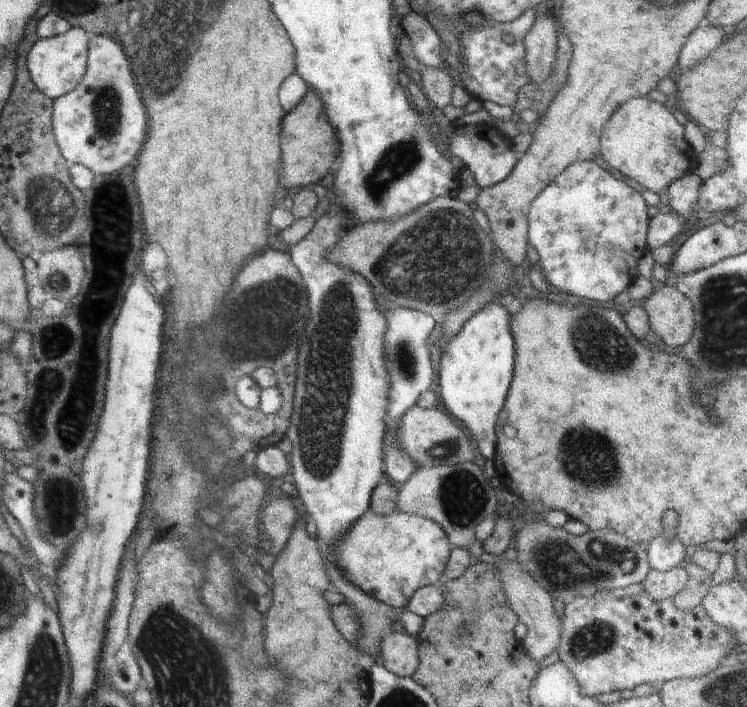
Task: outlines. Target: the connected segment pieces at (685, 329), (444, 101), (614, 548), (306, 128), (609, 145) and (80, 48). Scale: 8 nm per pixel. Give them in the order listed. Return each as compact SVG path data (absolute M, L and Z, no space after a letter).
M657 284L655 291L641 302L649 318L652 332L661 336L668 346L684 346L692 336L695 327L693 304L674 286Z
M426 67L422 72L422 90L430 104L443 109L451 102L452 90L456 83L452 73L434 67Z
M546 521L523 523L522 528L514 534L513 546L517 550L516 560L528 571L540 587L546 589L553 600L564 604L578 597L589 597L601 590L621 589L631 584L642 585L651 566L648 562L647 545L630 542L625 535L616 531L598 529L588 530L581 535L565 531L564 528L550 526Z
M308 92L302 102L292 108L282 120L282 152L284 152L284 166L280 170L280 182L287 192L324 182L331 177L334 162L338 162L339 136L331 125L326 112L322 110L322 102L318 102L318 94Z
M647 96L632 97L614 111L602 127L599 150L608 166L658 195L677 178L694 172L698 155L686 140L684 125L678 123L670 104L664 105Z
M70 27L61 35L38 39L27 56L27 67L38 90L53 101L74 90L82 80L87 67L90 35L82 27Z

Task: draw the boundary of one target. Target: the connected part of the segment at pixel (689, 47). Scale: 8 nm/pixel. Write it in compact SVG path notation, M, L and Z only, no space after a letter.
M702 22L688 36L679 52L676 73L682 74L706 55L709 55L717 46L720 46L727 35L722 27Z

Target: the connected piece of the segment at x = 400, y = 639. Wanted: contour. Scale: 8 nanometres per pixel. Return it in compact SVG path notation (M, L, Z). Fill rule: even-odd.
M390 630L379 646L380 664L401 677L412 677L419 665L417 637Z

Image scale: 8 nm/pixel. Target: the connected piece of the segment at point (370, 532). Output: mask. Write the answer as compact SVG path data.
M368 508L333 546L329 556L348 581L395 611L406 608L417 588L438 582L451 548L445 530L429 518L398 511L376 515Z

